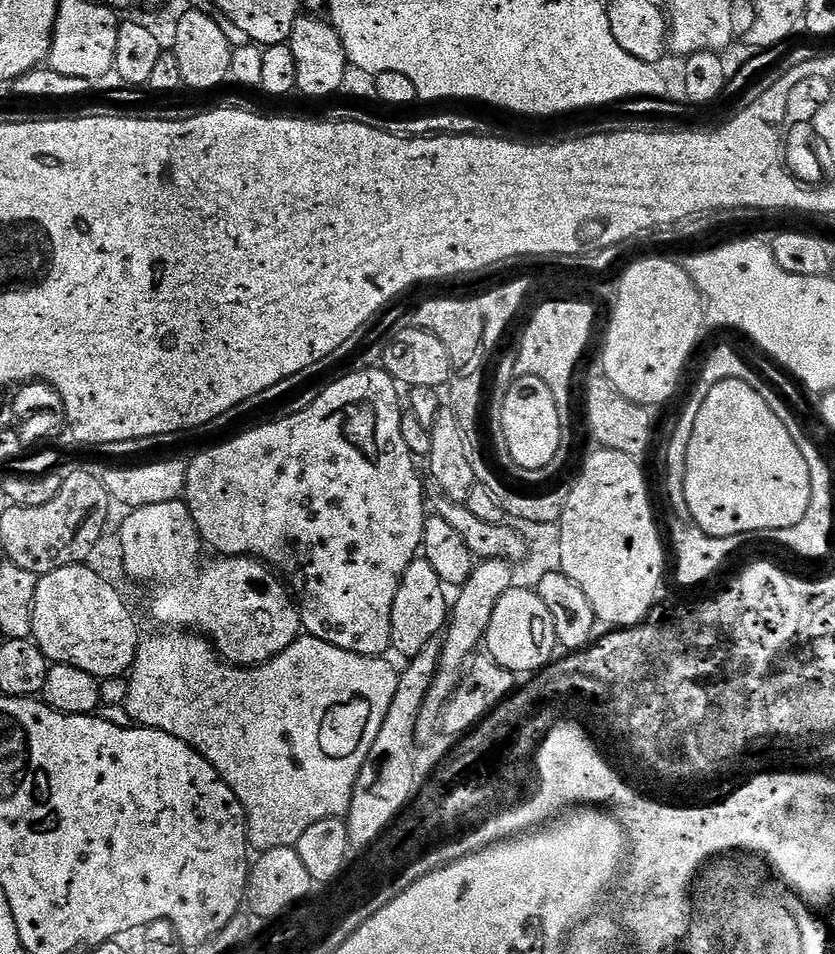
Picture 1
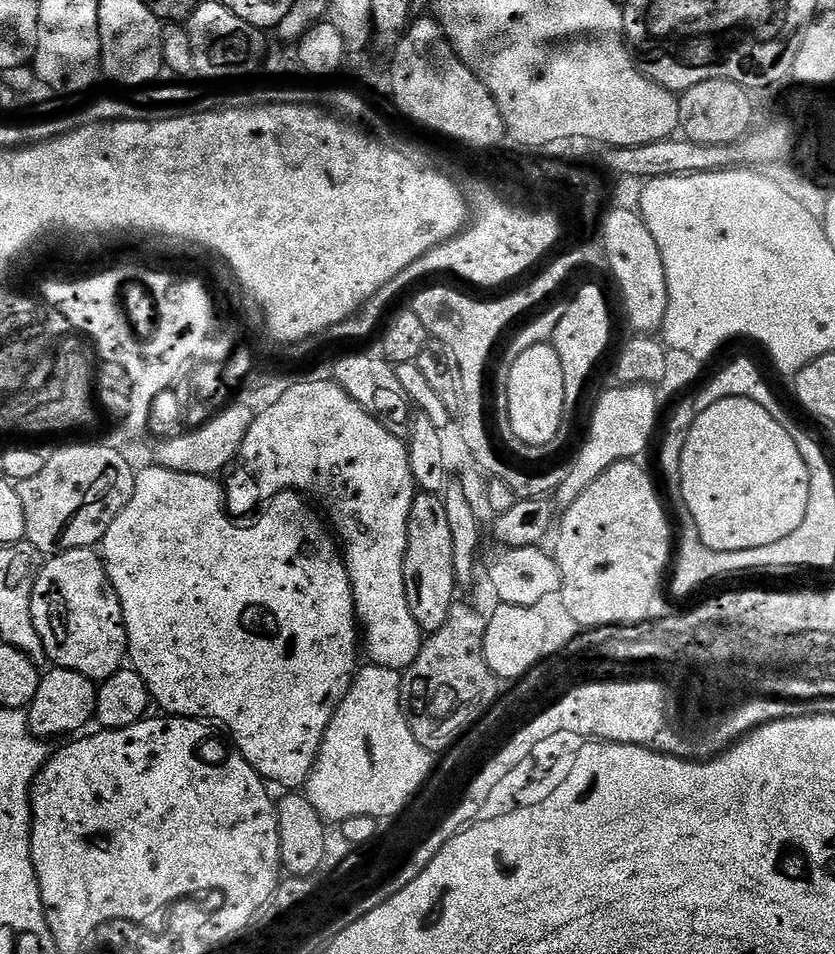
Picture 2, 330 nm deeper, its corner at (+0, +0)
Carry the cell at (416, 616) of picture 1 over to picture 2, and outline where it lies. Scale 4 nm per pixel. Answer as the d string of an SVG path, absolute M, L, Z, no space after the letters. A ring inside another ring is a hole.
M420 492L410 506L404 581L406 582L406 602L410 602L410 614L414 614L414 622L418 622L421 633L431 634L438 631L448 621L452 605L457 603L458 585L454 570L453 535L450 534L449 519L446 518L446 506L437 493Z

